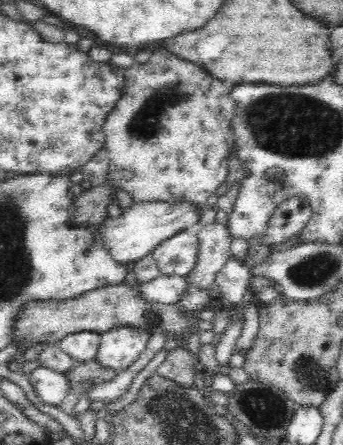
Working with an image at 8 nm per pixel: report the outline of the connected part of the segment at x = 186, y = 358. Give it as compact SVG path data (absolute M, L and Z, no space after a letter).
M185 345L168 351L156 373L184 387L194 387L194 376L200 367L192 356L192 349Z

